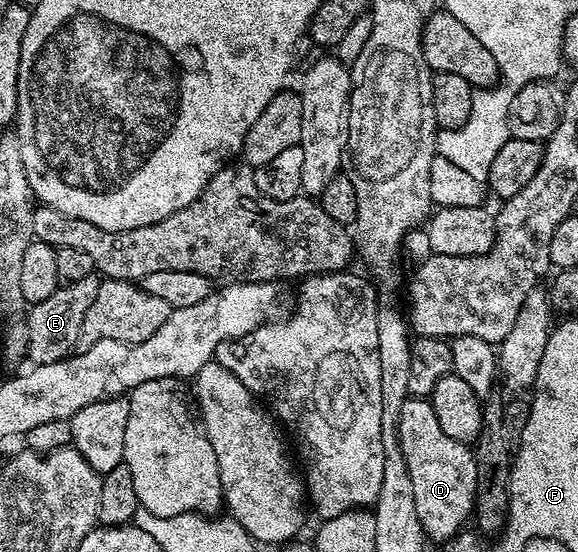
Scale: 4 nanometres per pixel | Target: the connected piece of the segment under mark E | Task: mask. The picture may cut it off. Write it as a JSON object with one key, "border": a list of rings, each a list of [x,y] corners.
{"border":[[[93,275],[86,279],[78,279],[78,283],[60,285],[54,291],[54,295],[50,295],[50,299],[42,299],[42,303],[33,305],[27,310],[28,357],[33,362],[61,361],[77,348],[86,311],[90,311],[90,303],[94,303],[94,295],[98,295],[100,282],[101,278]]]}

